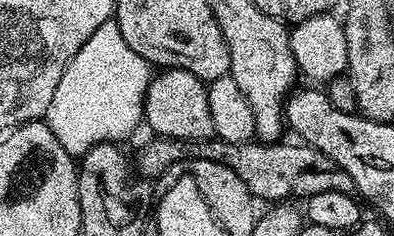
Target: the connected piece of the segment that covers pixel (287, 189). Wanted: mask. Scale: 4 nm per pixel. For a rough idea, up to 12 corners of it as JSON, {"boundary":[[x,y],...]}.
{"boundary":[[154,137],[135,154],[154,180],[181,161],[230,168],[261,201],[353,194],[354,180],[302,142]]}

